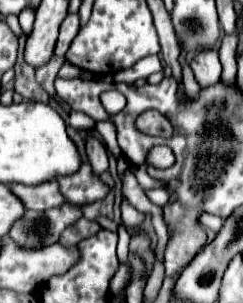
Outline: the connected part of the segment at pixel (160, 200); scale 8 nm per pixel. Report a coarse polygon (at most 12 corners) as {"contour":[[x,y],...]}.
{"contour":[[152,189],[146,195],[158,207],[170,201],[170,191]]}

